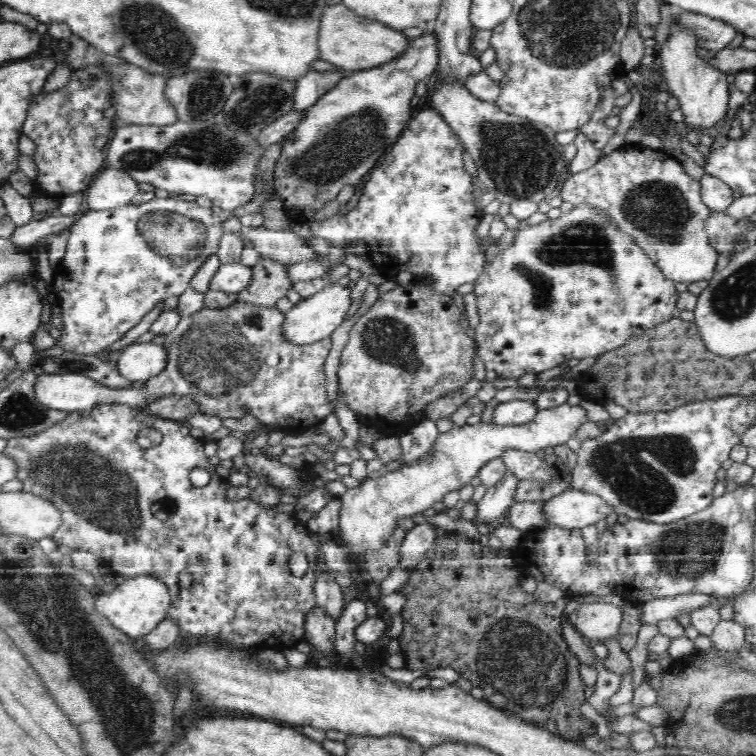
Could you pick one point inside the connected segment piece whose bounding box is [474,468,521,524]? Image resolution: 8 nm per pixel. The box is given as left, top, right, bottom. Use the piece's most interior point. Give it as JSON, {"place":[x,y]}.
{"place":[498,498]}

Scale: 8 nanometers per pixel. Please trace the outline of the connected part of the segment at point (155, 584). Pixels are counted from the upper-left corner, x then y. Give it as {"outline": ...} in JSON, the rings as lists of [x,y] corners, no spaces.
{"outline":[[[138,573],[125,577],[111,592],[98,592],[94,606],[121,631],[126,632],[131,638],[138,638],[148,634],[162,617],[170,613],[171,600],[172,595],[164,579],[157,574]]]}

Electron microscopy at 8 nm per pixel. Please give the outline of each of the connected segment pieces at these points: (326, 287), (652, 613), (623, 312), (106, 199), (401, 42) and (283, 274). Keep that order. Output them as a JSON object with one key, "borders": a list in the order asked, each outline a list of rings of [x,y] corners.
{"borders":[[[[337,282],[323,284],[323,287],[314,294],[301,299],[285,312],[285,331],[290,341],[295,343],[316,342],[325,336],[332,335],[334,330],[340,328],[352,306],[352,288],[342,286]]],[[[686,591],[680,594],[659,596],[644,603],[644,622],[655,624],[657,620],[668,617],[676,618],[680,614],[706,606],[734,604],[739,594],[729,595],[710,594],[702,591]]],[[[587,202],[574,203],[568,212],[562,213],[558,218],[550,218],[540,224],[530,224],[520,227],[515,232],[514,240],[508,246],[497,246],[496,254],[492,258],[483,260],[478,276],[473,280],[474,298],[476,298],[476,314],[478,324],[474,326],[473,339],[477,350],[477,360],[486,369],[494,370],[502,378],[518,379],[526,372],[536,374],[544,370],[552,370],[556,366],[565,366],[571,358],[583,359],[588,356],[598,357],[624,346],[630,338],[638,336],[642,331],[661,325],[671,319],[674,308],[677,306],[679,292],[676,291],[675,282],[670,280],[662,269],[654,262],[649,254],[628,234],[610,215],[609,211],[600,209],[596,204]]],[[[105,166],[85,191],[85,208],[106,210],[133,203],[138,181],[126,171]]],[[[342,2],[326,5],[322,9],[315,35],[318,59],[348,72],[364,70],[364,68],[388,62],[400,54],[407,45],[401,31],[390,28],[376,19],[356,14]]],[[[260,257],[251,267],[249,283],[239,290],[240,301],[252,301],[262,306],[274,305],[293,286],[292,263],[272,257]]]]}

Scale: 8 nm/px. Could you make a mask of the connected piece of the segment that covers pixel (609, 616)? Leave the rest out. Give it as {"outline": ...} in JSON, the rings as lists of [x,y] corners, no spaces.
{"outline":[[[603,602],[582,603],[568,619],[576,625],[586,640],[601,641],[616,636],[625,607]]]}

